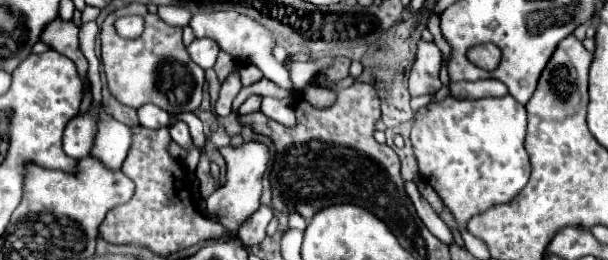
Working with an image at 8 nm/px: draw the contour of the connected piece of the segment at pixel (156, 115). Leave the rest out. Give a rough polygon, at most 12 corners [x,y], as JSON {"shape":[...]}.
{"shape":[[158,106],[138,108],[138,122],[144,128],[168,124],[170,114]]}

